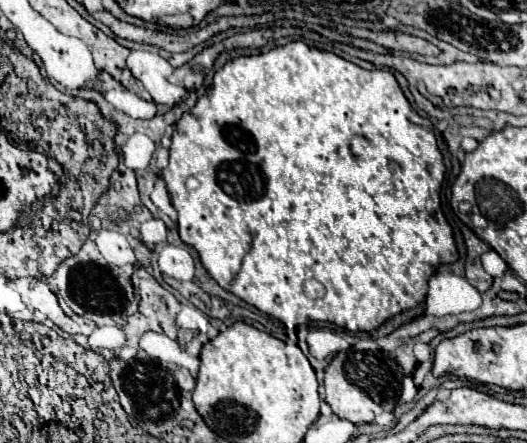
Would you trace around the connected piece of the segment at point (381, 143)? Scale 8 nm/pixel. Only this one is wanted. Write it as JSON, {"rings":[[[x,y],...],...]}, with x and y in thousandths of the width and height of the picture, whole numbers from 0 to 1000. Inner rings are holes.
{"rings":[[[550,93],[505,120],[436,133],[406,165],[395,205],[334,273],[334,296],[326,300],[323,327],[323,368],[315,381],[307,381],[307,404],[319,418],[326,463],[338,481],[338,521],[345,549],[361,553],[376,571],[383,603],[417,648],[482,688],[497,707],[524,716],[543,738],[565,738],[584,725],[615,725],[679,752],[710,747],[744,711],[789,693],[808,670],[812,630],[824,621],[827,603],[835,594],[858,594],[869,585],[858,512],[835,472],[843,386],[846,377],[839,368],[816,269],[793,260],[778,242],[740,160],[698,160],[626,115],[607,115],[577,93]]]}

